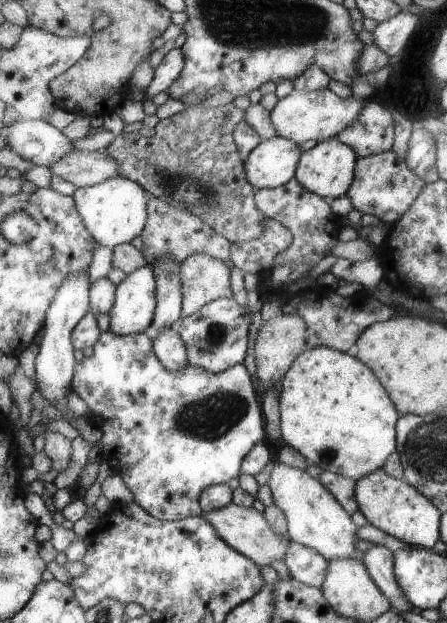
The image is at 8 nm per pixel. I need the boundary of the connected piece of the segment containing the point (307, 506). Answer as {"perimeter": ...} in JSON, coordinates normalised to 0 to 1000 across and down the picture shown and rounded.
{"perimeter":[[[622,740],[611,746],[602,777],[613,790],[615,809],[642,827],[644,860],[655,868],[714,884],[734,900],[812,899],[817,888],[799,883],[799,839],[716,769]]]}

